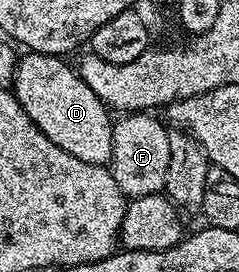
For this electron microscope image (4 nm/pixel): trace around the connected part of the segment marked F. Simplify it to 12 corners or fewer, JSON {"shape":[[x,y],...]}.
{"shape":[[147,111],[111,127],[109,168],[128,199],[165,190],[169,129]]}

